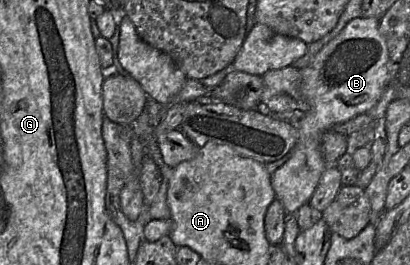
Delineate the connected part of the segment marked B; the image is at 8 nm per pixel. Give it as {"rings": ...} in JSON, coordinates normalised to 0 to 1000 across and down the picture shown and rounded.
{"rings":[[[927,64],[859,72],[817,143],[768,208],[751,249],[732,260],[734,343],[751,392],[751,411],[724,460],[729,517],[720,555],[707,570],[707,596],[661,660],[661,694],[673,747],[688,762],[702,804],[722,804],[737,774],[756,758],[780,668],[798,630],[783,570],[790,502],[866,438],[893,430],[924,381],[949,321],[949,196],[924,98]]]}

